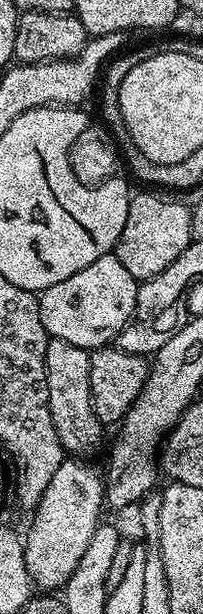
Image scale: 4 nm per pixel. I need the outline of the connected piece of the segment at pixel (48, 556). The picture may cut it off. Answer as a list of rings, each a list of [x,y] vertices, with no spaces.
[[[63,458],[48,490],[32,509],[30,529],[24,532],[24,562],[28,566],[30,583],[38,590],[61,590],[65,588],[72,570],[80,562],[84,550],[96,534],[104,516],[104,476],[82,458]]]

